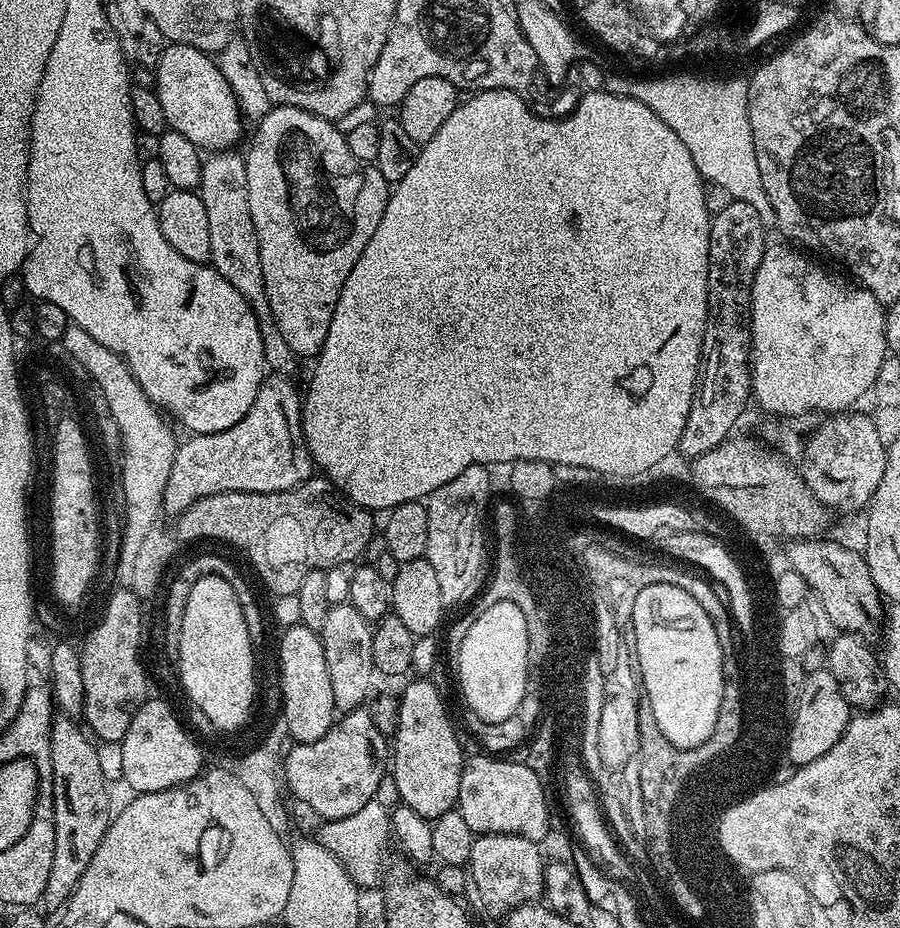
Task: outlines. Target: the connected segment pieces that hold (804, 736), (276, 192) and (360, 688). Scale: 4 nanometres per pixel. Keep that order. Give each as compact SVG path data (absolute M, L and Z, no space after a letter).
M824 666L811 669L802 682L796 710L788 726L786 756L788 752L789 758L796 766L809 764L822 758L822 754L826 754L830 746L834 746L834 742L842 738L848 721L853 715L853 709L846 702L838 682L834 682L834 674Z
M273 106L255 125L256 133L252 136L252 145L244 156L248 193L250 194L250 218L254 218L254 230L258 234L258 254L262 254L262 278L266 282L266 298L270 302L270 314L274 314L274 322L278 322L278 330L282 338L286 338L286 346L296 352L297 357L315 358L320 354L320 347L326 342L326 334L330 334L330 318L334 318L334 310L338 306L338 294L342 294L342 286L354 270L354 262L362 258L362 250L366 250L366 242L374 238L374 230L378 230L378 222L382 222L382 214L386 210L390 185L386 178L376 169L375 163L363 164L354 154L350 154L345 133L339 132L337 125L331 120L310 114L301 108Z
M351 602L333 603L328 609L326 620L320 627L322 650L326 654L326 670L330 674L330 686L334 686L334 706L341 712L352 712L365 703L372 688L372 676L377 675L372 653L373 625Z

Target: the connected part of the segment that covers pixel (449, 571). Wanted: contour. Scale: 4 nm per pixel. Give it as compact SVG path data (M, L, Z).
M483 464L466 466L458 478L450 478L446 486L438 486L432 495L427 497L428 517L430 518L430 538L428 539L427 559L430 566L434 566L434 574L438 578L438 587L442 589L442 602L445 606L452 604L467 605L476 599L478 593L485 587L486 569L490 564L490 552L484 549L484 511L489 511L488 499L494 493L494 487L487 476L487 470Z

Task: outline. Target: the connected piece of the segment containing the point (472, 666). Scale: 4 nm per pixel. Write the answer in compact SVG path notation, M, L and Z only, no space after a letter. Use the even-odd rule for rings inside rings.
M502 600L490 606L475 619L474 624L462 639L461 648L454 657L456 672L460 675L460 688L464 691L467 711L473 712L479 719L486 722L498 723L503 719L514 716L520 692L524 692L524 646L527 644L526 618L522 610L512 601Z

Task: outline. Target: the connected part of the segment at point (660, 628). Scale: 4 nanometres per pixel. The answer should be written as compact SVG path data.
M655 584L646 586L638 598L634 598L634 610L630 623L630 636L636 639L634 660L638 665L638 680L644 686L651 709L654 710L655 721L662 734L678 748L694 748L700 740L712 732L712 720L716 720L716 700L720 700L720 675L724 672L725 652L719 648L718 636L714 634L712 620L678 586Z

